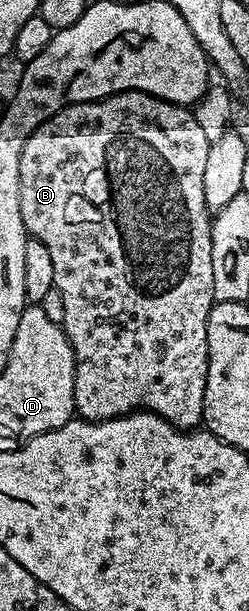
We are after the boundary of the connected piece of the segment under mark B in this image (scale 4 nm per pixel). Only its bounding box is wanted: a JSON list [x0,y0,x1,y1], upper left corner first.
[19,91,215,429]

